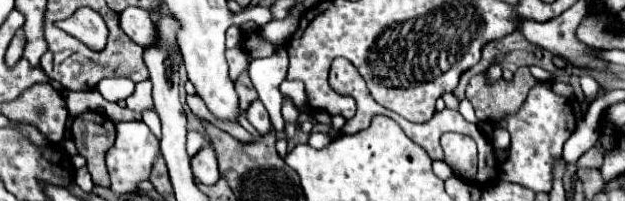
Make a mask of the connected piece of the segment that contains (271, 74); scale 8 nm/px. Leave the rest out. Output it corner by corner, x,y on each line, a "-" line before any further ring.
284,47
270,57
252,59
248,67
252,85
258,91
260,101
268,109
270,121
276,127
276,131
284,131
284,119
280,115
284,95
278,91
278,85
286,79
286,69
288,69
288,55

